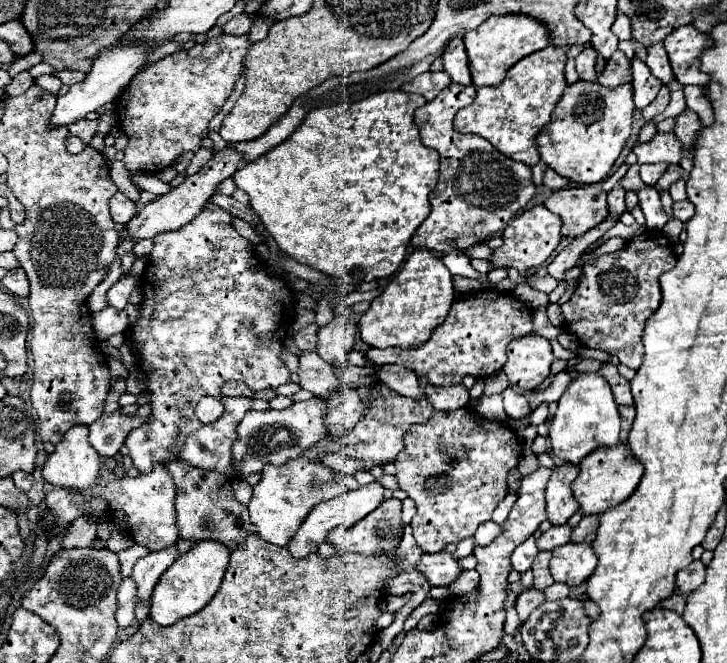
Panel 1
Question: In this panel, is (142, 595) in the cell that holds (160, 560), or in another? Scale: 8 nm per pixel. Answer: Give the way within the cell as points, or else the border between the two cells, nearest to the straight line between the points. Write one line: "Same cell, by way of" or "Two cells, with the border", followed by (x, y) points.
Same cell, by way of (149, 578)

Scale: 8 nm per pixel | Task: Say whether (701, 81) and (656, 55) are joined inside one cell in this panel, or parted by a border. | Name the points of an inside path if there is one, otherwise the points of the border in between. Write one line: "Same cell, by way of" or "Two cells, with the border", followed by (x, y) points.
Two cells, with the border (663, 41), (671, 64), (671, 71), (674, 73), (674, 80)

